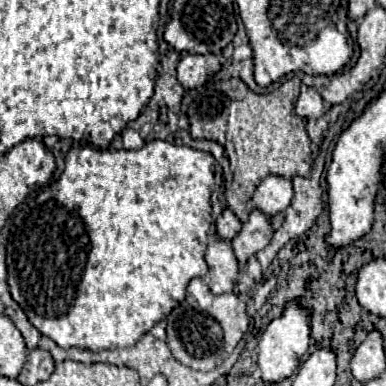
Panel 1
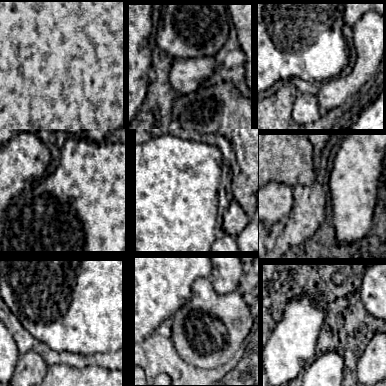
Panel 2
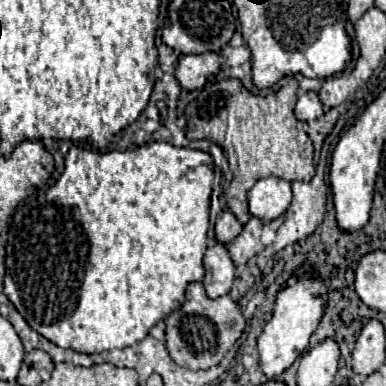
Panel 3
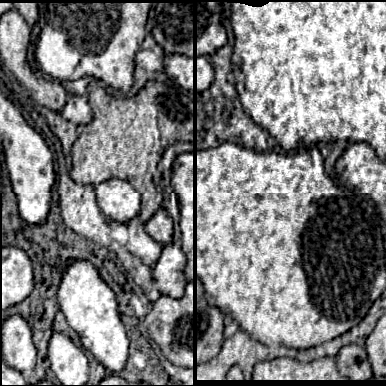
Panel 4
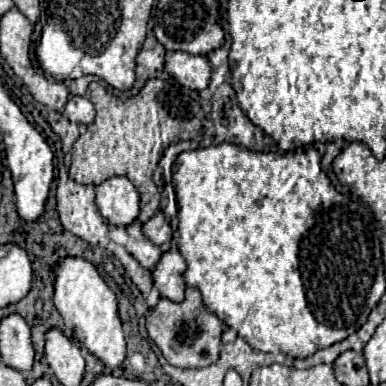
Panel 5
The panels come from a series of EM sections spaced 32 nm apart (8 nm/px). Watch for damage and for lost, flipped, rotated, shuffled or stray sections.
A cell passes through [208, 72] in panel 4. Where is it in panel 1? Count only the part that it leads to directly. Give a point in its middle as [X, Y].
[193, 70]

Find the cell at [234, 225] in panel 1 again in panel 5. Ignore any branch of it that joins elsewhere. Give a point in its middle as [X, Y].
[157, 229]

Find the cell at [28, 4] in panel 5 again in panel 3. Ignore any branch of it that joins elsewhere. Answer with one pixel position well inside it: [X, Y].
[363, 0]

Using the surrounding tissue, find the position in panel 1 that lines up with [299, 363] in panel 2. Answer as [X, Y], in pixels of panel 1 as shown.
[294, 356]

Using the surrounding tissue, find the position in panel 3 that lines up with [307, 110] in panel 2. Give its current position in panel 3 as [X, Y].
[310, 106]

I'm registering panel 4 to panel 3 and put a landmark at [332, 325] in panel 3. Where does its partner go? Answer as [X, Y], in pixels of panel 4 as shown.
[55, 323]

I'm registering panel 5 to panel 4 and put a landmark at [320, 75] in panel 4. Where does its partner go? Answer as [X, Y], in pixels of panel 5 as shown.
[317, 74]

